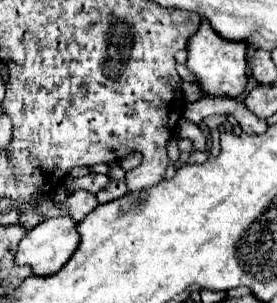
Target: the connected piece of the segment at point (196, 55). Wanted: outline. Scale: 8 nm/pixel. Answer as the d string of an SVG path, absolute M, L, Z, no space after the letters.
M207 20L201 22L197 34L189 40L187 46L187 68L197 78L197 84L201 86L203 94L207 96L227 96L237 98L243 94L247 84L247 62L245 62L245 50L247 46L243 42L227 42L221 36L213 32Z

